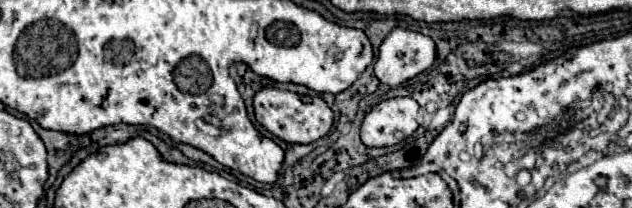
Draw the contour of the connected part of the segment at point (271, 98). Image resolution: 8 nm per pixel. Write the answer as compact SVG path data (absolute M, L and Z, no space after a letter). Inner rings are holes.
M262 88L254 96L254 114L256 120L274 136L278 136L284 142L290 144L310 144L316 142L318 138L326 136L328 130L332 128L334 114L328 108L328 104L320 98L314 96L314 100L306 100L298 96L296 92L288 90L278 90L278 88Z

